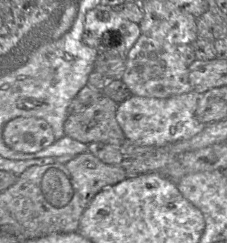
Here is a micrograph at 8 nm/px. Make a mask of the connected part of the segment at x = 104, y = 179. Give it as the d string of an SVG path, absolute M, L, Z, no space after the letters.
M89 151L74 156L65 166L76 183L83 210L102 189L127 178L122 164L106 164Z

